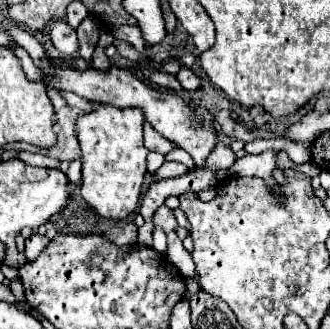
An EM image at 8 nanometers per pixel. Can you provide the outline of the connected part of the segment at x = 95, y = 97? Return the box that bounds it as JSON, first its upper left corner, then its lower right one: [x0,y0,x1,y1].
[40,59,218,167]

